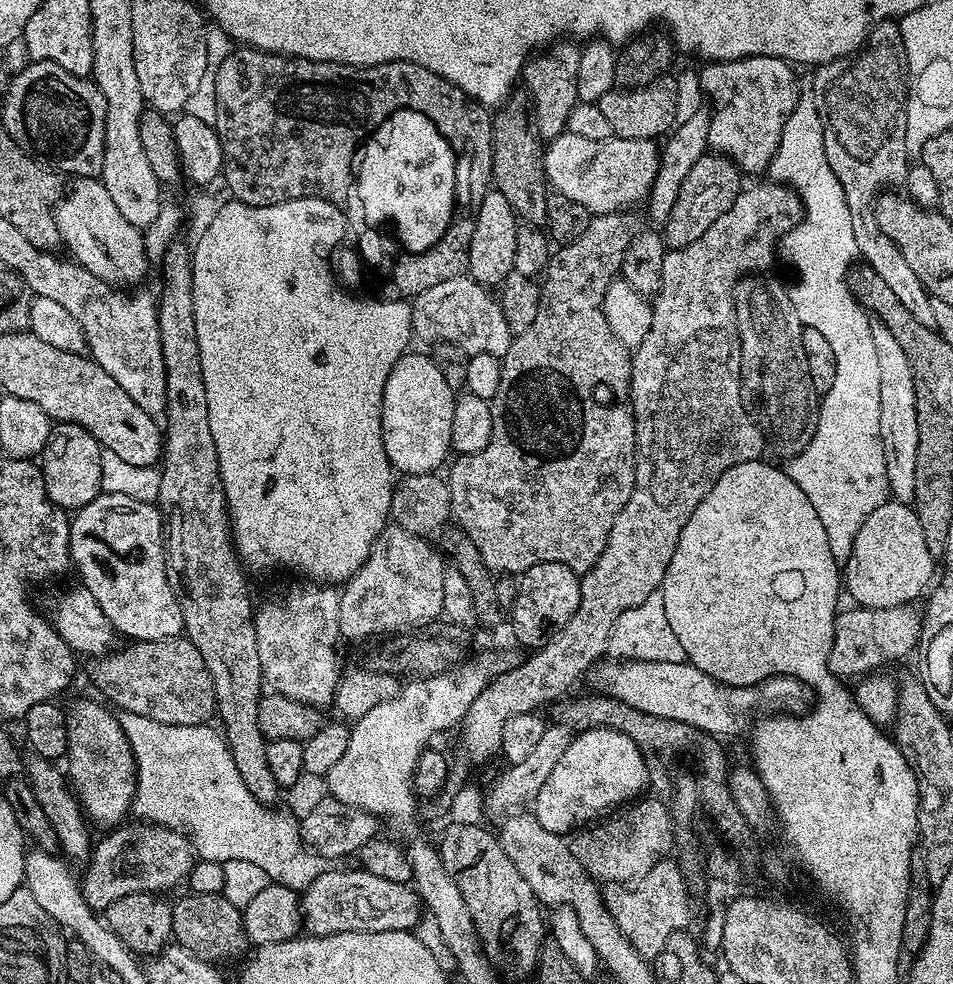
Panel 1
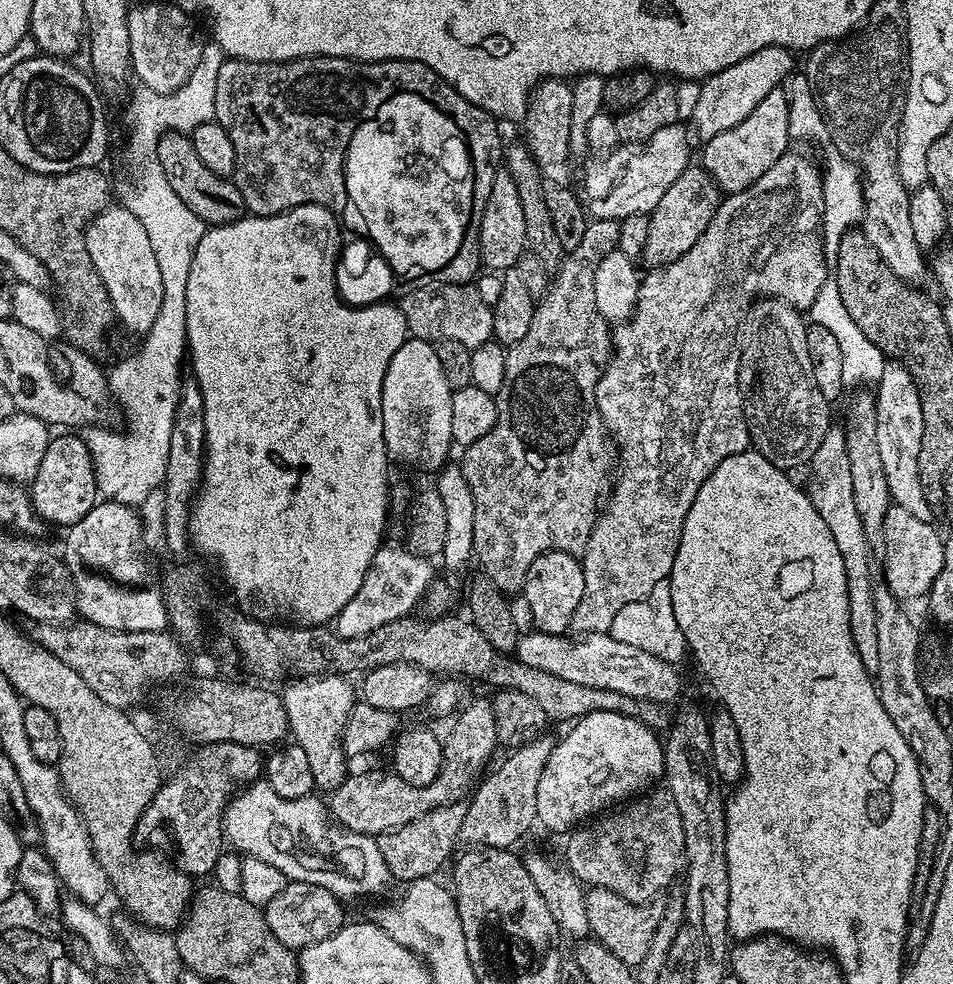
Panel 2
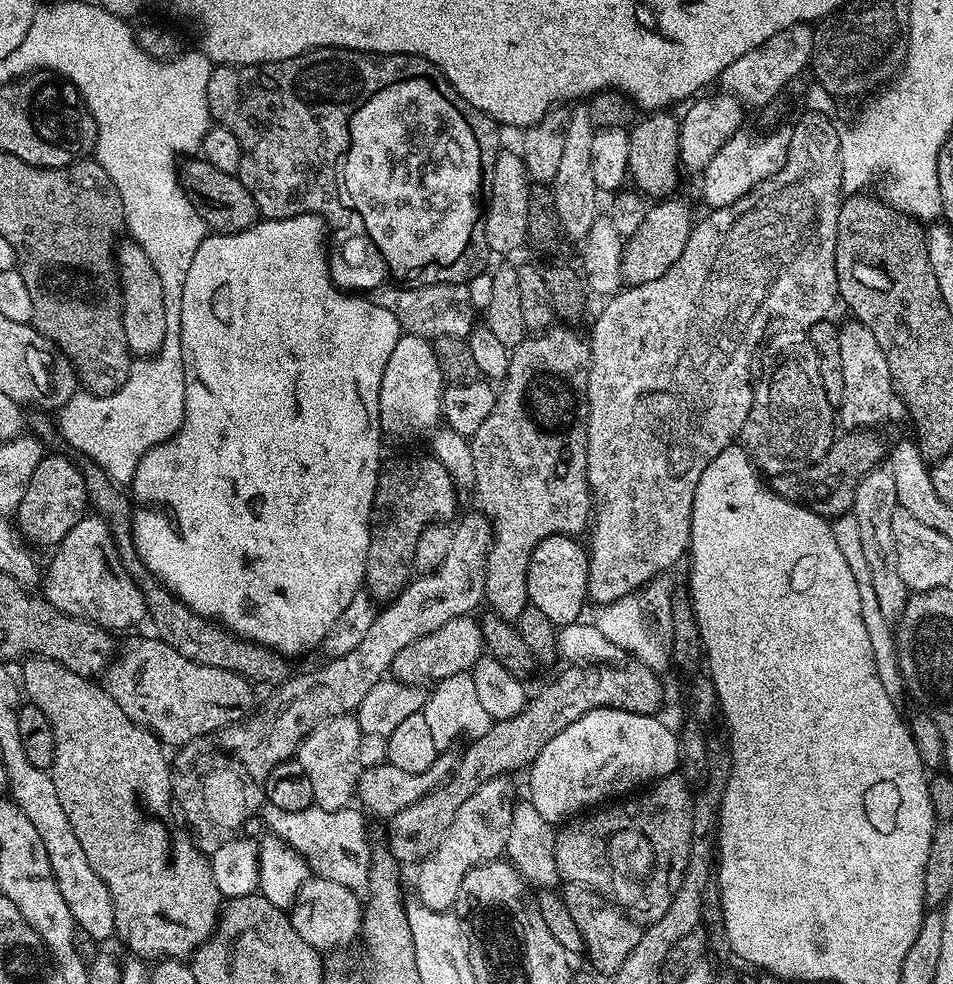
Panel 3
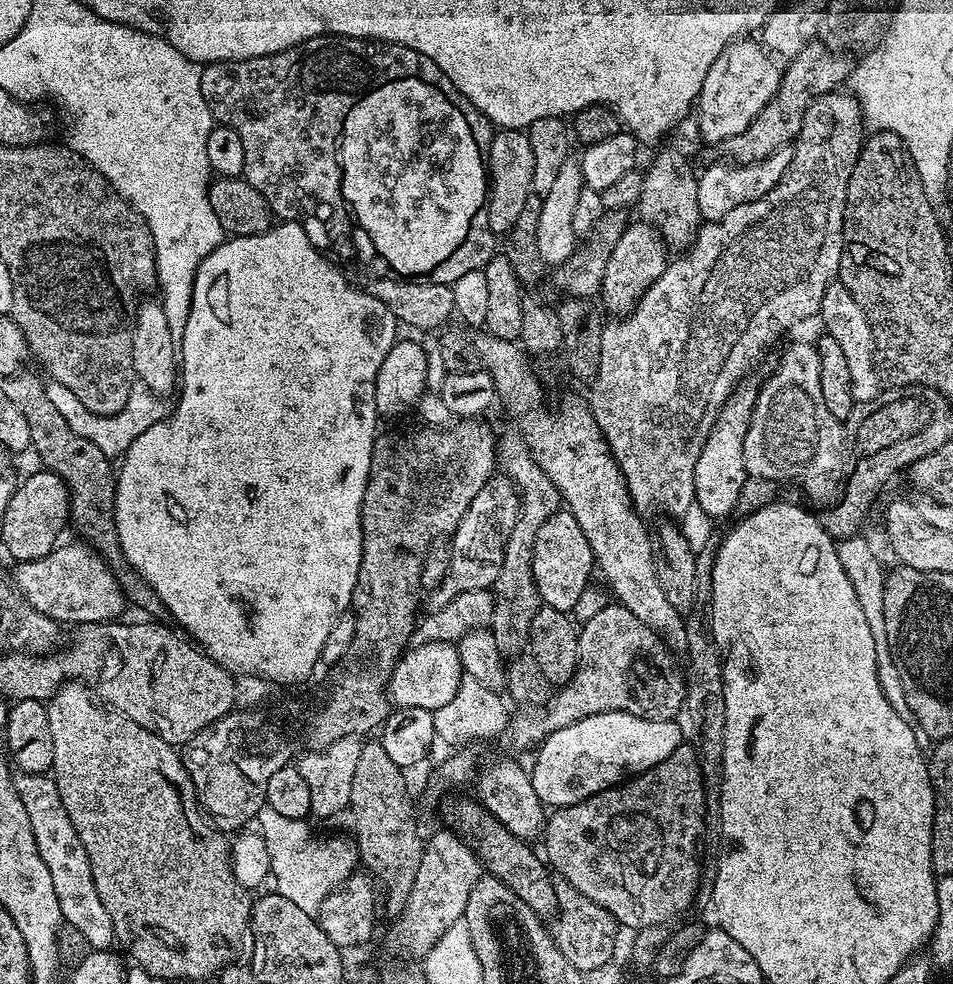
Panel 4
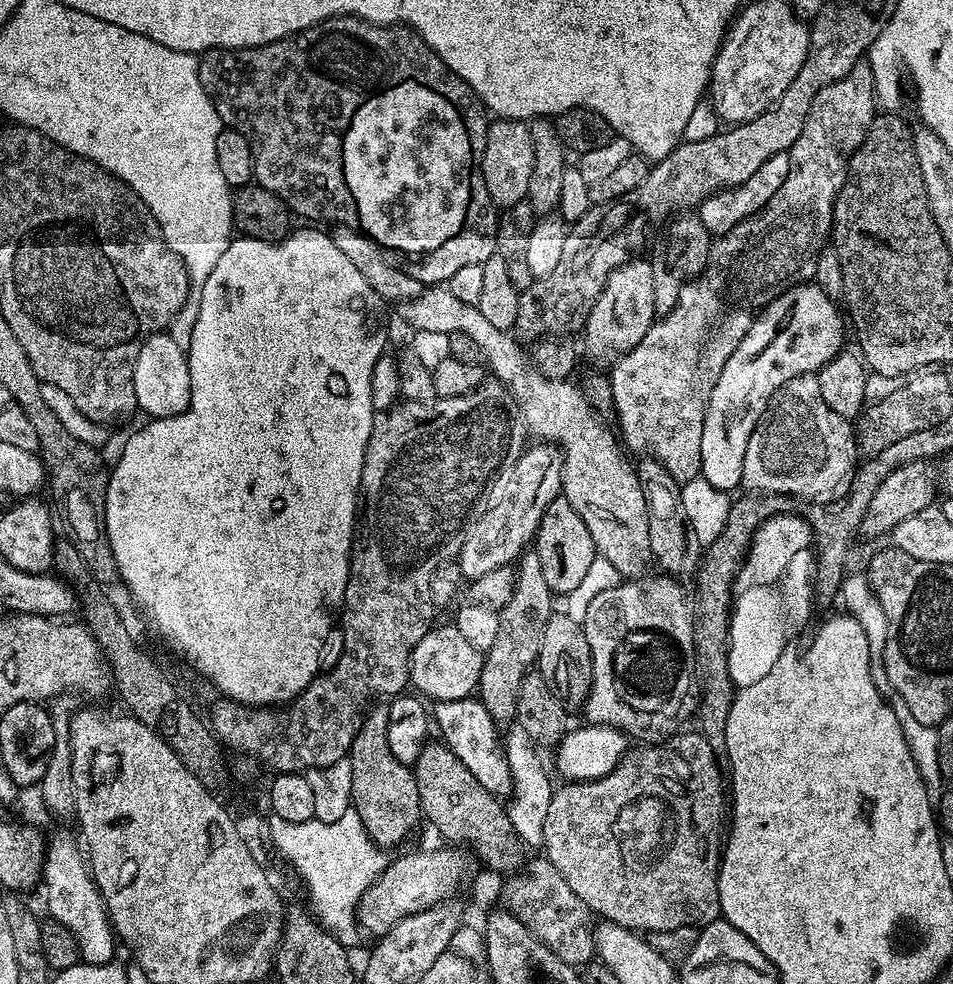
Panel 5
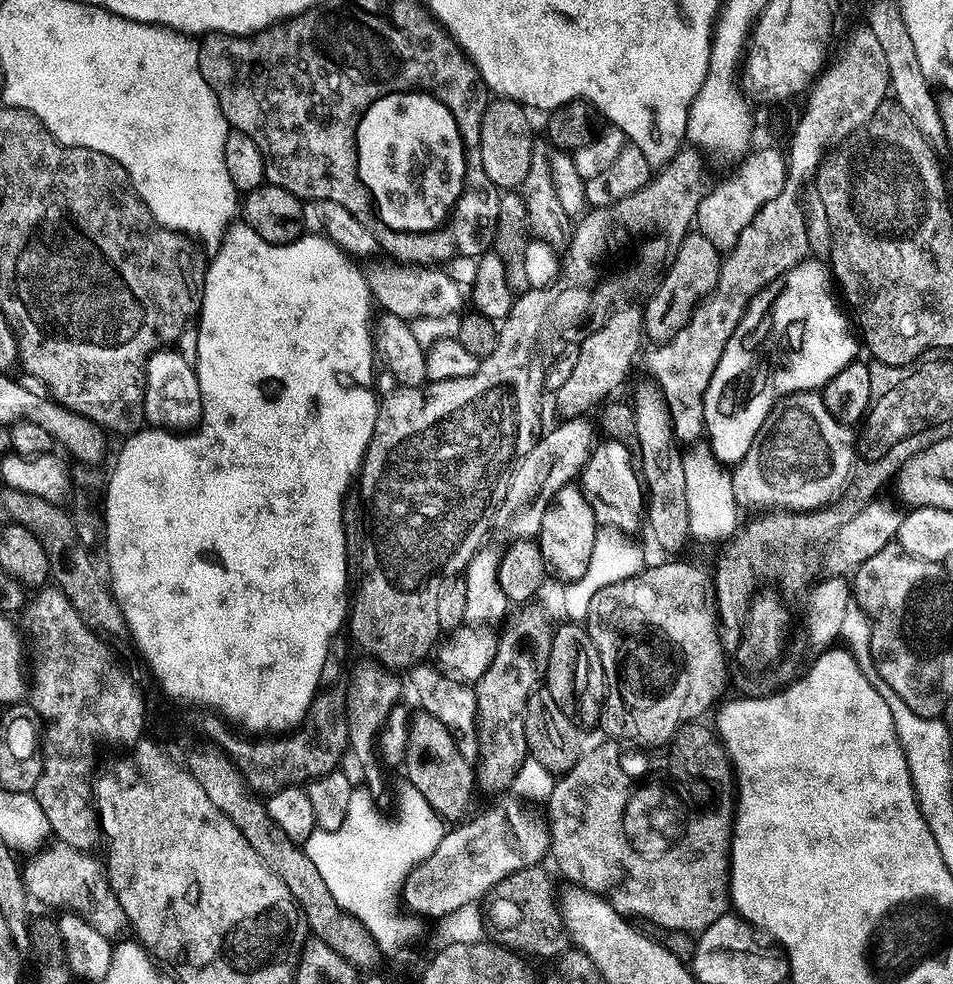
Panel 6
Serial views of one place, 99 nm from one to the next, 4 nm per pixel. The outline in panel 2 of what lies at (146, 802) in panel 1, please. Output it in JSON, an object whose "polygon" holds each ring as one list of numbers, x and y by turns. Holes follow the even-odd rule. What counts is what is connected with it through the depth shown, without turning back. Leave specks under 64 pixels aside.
{"polygon":[[253,782,237,791,227,801,222,813,225,841,244,856,270,862,270,866,282,870,285,881,313,883,314,886,322,886,332,891,339,898,380,896,383,892,390,891,394,886,394,879,378,850,376,836,347,831,343,825,334,822,329,813,329,805,324,800,320,801,318,796,313,794,306,798,287,800,274,794,274,790,270,790,266,782]]}

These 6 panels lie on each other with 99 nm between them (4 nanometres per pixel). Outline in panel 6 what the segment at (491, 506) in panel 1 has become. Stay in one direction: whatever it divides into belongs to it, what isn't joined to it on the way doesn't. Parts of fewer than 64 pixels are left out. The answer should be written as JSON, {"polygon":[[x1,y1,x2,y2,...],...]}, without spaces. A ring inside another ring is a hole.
{"polygon":[[532,606,521,607,520,614,513,618,499,633,496,642,496,653,486,666,486,674,474,682,476,690,476,747,474,749,474,780,484,792,507,793,512,787,515,776,524,761,529,759,526,746,526,730,524,729,524,715,526,702,530,694,535,692,542,680,542,673,548,667,548,655,552,645,553,629,546,624,545,614]]}

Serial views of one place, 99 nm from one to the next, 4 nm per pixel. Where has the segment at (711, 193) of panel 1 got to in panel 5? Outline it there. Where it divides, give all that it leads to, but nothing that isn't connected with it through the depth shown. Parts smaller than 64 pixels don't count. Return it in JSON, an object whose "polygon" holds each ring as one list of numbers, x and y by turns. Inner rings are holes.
{"polygon":[[625,259,606,278,606,286,594,302,594,310,590,310,587,322,582,329,584,350,582,352,593,360,593,365,611,366,636,346,650,330,650,326,658,319,658,309,654,298,654,270,651,259]]}

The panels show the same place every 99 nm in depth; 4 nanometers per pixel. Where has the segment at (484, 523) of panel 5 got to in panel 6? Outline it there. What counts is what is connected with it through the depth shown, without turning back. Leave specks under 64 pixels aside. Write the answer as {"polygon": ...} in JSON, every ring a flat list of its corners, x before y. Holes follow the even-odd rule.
{"polygon":[[568,418,560,423,564,424,550,429,549,432,547,429,537,439,530,454,519,457,518,463,512,469,510,490,506,490,502,509,502,520,508,523,513,537,535,537,542,526,542,514,546,514,558,490,573,483,582,470,587,469,594,449,591,422,588,418]]}

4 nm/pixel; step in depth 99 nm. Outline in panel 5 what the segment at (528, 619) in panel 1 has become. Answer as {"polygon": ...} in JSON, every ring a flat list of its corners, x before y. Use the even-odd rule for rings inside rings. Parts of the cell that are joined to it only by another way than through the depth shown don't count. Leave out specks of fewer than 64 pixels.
{"polygon":[[557,498,546,506,542,514,542,522,534,537,534,551,538,554,538,562,542,562,542,574,546,578,546,586,550,586,553,594,567,594,578,586,582,586,582,578,586,578,586,570,590,570,590,562,597,558,594,539,590,536,586,523,570,502]]}

